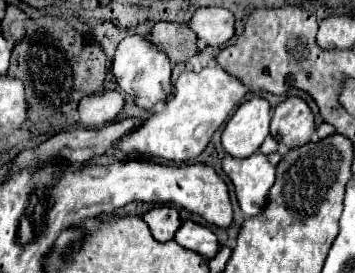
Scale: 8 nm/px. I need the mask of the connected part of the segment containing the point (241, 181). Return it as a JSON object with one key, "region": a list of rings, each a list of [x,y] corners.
{"region":[[[258,151],[244,159],[226,155],[222,159],[222,169],[234,183],[236,197],[244,215],[258,215],[266,205],[270,187],[274,185],[274,165],[270,165],[266,155]]]}

